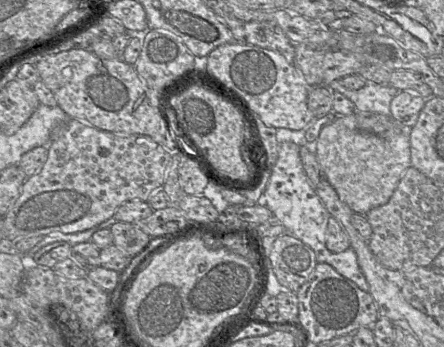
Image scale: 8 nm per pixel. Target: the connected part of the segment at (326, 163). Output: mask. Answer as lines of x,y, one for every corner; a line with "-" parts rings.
354,115
336,116
335,120
321,130
314,143
314,152
325,178
334,187
340,199
356,214
367,214
370,210
386,204
396,190
403,174
411,167
411,127
398,124
391,134
374,134
356,127

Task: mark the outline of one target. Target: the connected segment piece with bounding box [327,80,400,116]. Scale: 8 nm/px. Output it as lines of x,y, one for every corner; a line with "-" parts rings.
340,80
333,81
327,87
350,99
358,111
377,112
385,116
391,116
391,101
400,93
400,90
389,84
376,84
371,81
366,81
365,86
358,90
345,88

